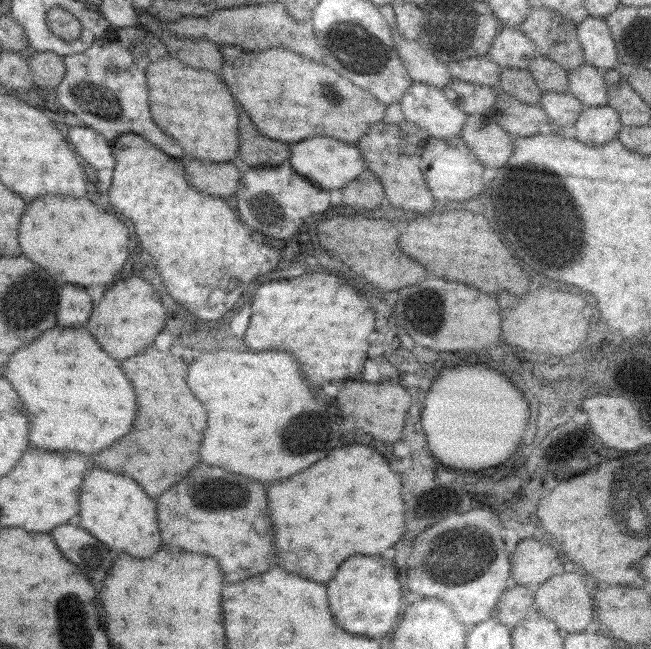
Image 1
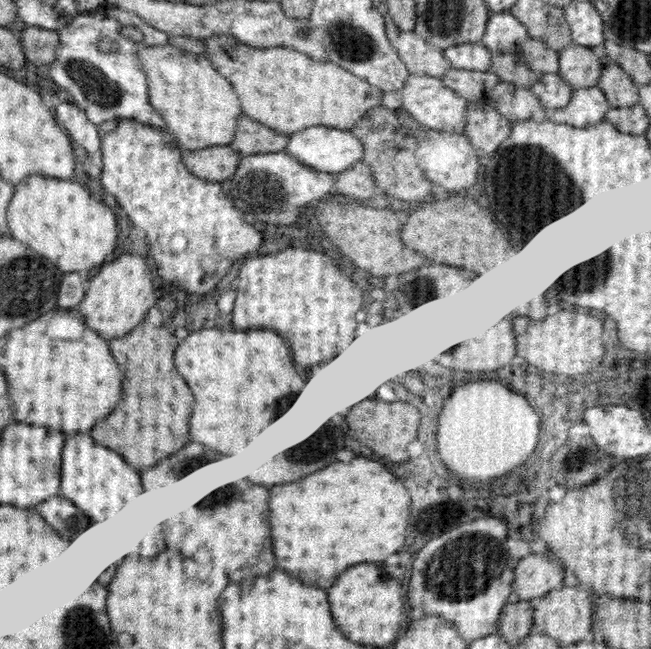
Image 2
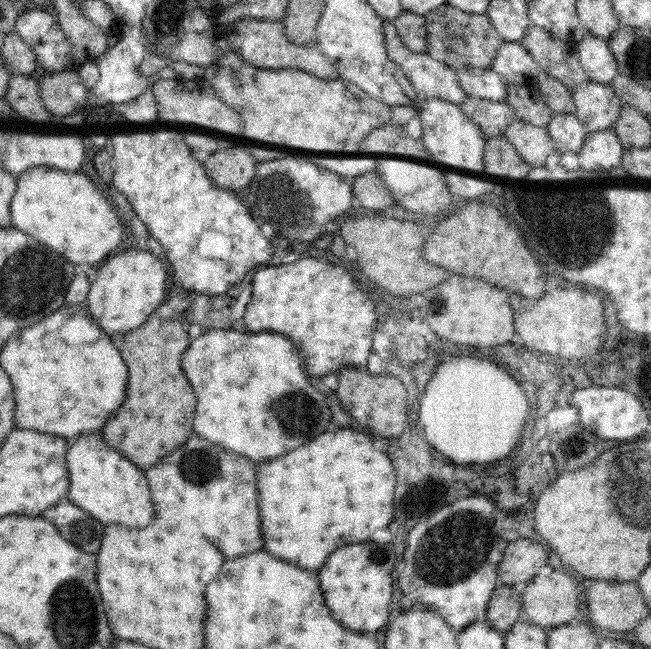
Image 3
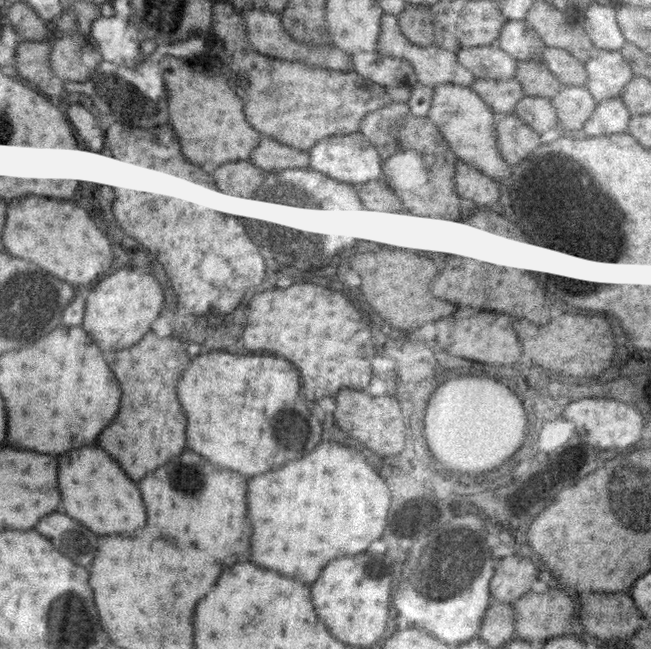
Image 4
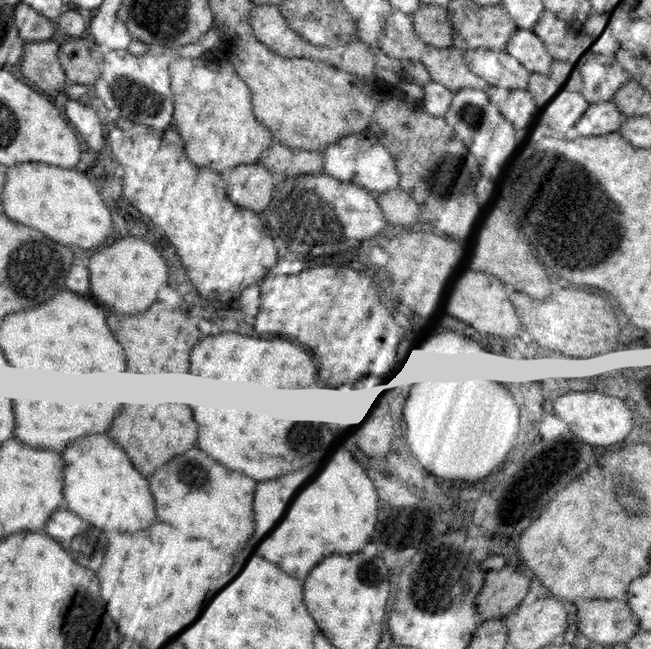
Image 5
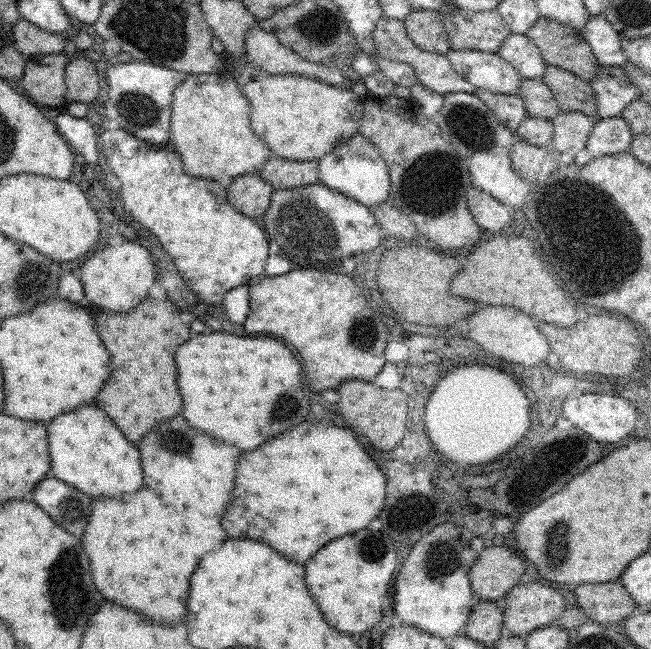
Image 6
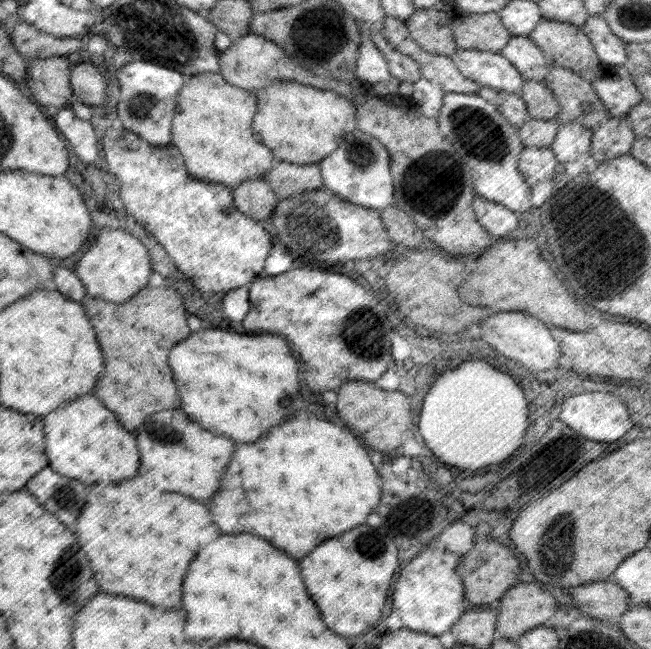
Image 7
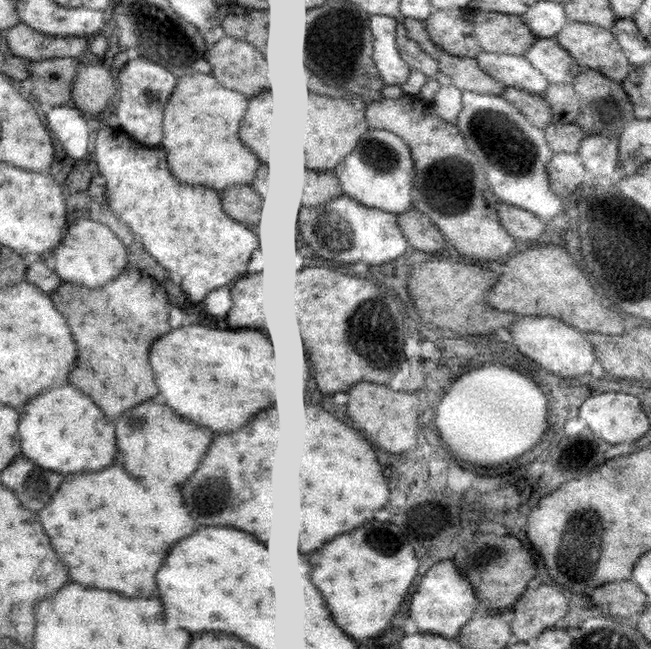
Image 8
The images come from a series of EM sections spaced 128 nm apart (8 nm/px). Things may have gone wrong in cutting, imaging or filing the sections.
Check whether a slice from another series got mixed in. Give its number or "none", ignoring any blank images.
none

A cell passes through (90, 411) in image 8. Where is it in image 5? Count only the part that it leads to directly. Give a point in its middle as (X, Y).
(99, 485)

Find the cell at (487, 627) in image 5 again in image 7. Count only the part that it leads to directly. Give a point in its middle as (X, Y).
(476, 630)

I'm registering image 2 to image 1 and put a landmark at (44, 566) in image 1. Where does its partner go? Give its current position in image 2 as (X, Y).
(33, 547)

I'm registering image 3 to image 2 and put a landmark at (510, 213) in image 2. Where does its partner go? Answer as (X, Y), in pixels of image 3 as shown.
(522, 215)

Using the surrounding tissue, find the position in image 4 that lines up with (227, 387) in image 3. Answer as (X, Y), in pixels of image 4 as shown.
(224, 411)

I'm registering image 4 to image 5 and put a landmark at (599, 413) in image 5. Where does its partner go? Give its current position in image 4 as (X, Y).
(607, 420)

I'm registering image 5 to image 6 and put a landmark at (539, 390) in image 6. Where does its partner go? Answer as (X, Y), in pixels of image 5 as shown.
(527, 390)

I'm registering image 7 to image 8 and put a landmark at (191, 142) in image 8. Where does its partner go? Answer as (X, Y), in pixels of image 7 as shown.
(206, 143)

